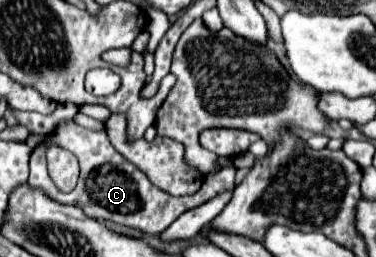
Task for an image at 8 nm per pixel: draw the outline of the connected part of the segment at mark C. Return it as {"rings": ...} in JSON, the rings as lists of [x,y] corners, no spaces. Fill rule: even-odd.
{"rings":[[[59,121],[55,129],[49,133],[47,141],[42,146],[37,147],[30,156],[29,160],[29,185],[41,188],[51,199],[63,205],[75,205],[85,211],[87,217],[91,219],[103,219],[103,221],[113,221],[125,227],[139,229],[143,233],[161,233],[165,231],[183,211],[193,209],[209,201],[211,197],[223,193],[225,189],[235,187],[235,167],[225,167],[219,169],[217,173],[209,175],[201,189],[191,195],[191,197],[173,197],[159,187],[155,187],[149,177],[129,163],[111,143],[105,131],[93,131],[87,127],[79,127],[73,121]],[[55,143],[59,147],[65,147],[73,155],[77,155],[81,163],[81,177],[77,187],[71,193],[60,193],[58,189],[52,187],[52,180],[48,173],[46,162],[46,145]]]}

